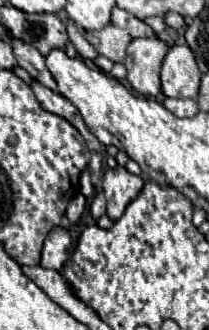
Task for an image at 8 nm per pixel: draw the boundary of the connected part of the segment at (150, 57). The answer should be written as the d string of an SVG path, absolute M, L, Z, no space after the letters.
M136 38L128 46L126 70L130 86L148 98L158 96L160 90L160 66L168 52L168 44L160 38Z

